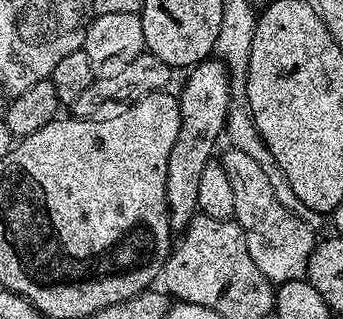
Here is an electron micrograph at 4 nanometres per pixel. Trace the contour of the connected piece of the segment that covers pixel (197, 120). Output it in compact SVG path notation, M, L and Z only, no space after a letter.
M208 58L194 65L186 73L187 81L183 84L183 93L178 93L181 126L177 130L177 142L169 154L169 166L165 180L165 198L167 213L171 219L172 233L182 233L199 212L197 186L201 182L201 173L207 164L212 163L215 143L224 135L227 116L233 105L231 86L233 79L226 64L219 58Z

